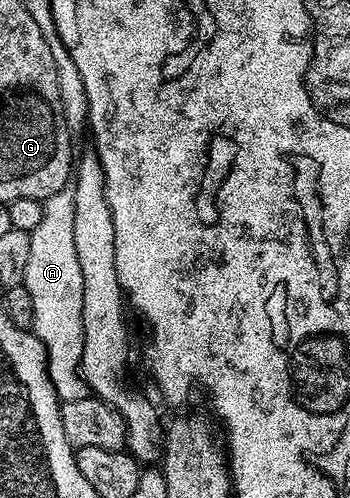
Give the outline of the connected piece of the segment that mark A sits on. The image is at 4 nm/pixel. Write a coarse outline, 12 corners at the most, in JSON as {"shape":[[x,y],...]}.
{"shape":[[74,191],[53,194],[29,242],[31,328],[60,401],[79,373]]}

